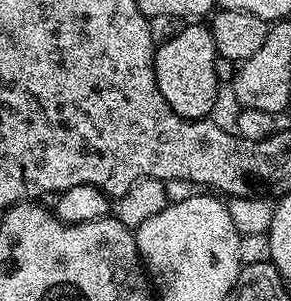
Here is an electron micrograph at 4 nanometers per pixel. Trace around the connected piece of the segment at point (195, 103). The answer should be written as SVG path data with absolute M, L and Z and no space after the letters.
M209 25L186 26L178 30L166 43L159 45L154 51L154 71L156 84L160 88L160 96L172 104L172 112L181 118L206 120L211 117L214 105L218 102L218 82L220 76L216 72L219 62L218 49L213 40Z

